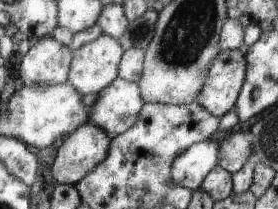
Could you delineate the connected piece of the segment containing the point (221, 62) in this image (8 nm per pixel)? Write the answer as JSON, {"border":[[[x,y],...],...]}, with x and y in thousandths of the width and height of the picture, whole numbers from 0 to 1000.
{"border":[[[791,239],[748,340],[727,435],[712,445],[712,502],[770,560],[813,550],[845,512],[881,359],[881,263],[863,239]]]}

